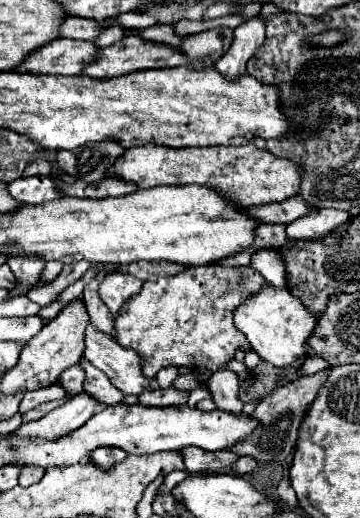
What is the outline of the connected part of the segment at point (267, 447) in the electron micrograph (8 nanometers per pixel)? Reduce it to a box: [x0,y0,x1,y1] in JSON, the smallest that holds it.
[227,371,329,463]

